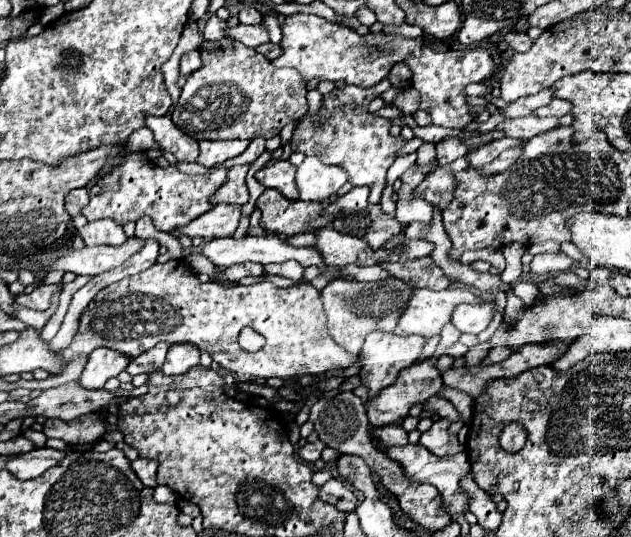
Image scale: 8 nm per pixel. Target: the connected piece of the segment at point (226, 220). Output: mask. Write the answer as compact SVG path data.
M216 205L208 213L196 217L192 223L178 227L178 229L172 229L170 235L174 235L174 237L186 235L190 239L202 237L206 241L216 239L216 237L230 237L230 235L234 235L234 231L238 227L240 213L242 213L242 207Z

